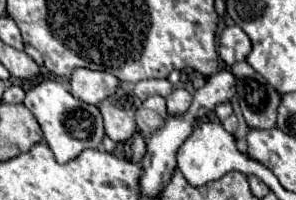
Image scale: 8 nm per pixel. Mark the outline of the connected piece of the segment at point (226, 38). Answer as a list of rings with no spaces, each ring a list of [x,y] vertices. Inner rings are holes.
[[[239,25],[225,27],[219,35],[219,55],[227,65],[235,65],[239,61],[247,59],[247,53],[251,51],[251,39]]]

